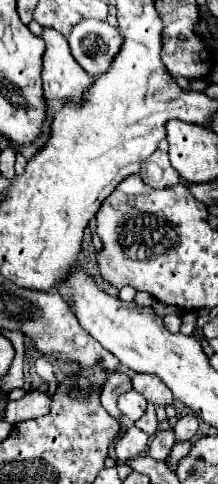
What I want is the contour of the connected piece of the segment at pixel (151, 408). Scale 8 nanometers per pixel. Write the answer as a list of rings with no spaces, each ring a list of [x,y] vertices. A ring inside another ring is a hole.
[[[148,403],[145,415],[135,422],[135,426],[146,432],[148,435],[153,435],[157,431],[158,420],[156,416],[156,407],[152,403]]]

